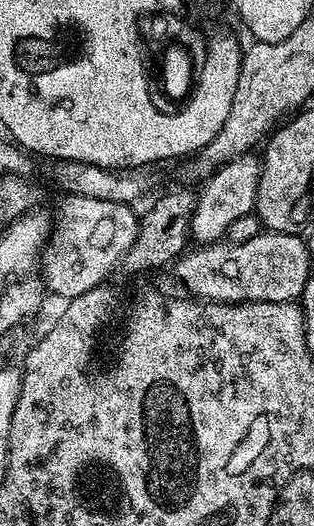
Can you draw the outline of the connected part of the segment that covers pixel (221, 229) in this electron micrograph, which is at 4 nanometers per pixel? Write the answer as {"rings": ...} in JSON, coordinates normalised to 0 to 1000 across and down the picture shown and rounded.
{"rings":[[[809,293],[758,297],[688,321],[672,335],[653,337],[643,367],[627,367],[618,405],[605,416],[605,451],[621,466],[697,462],[729,443],[752,414],[777,414],[812,401],[822,386],[822,356],[834,329],[831,302]]]}

